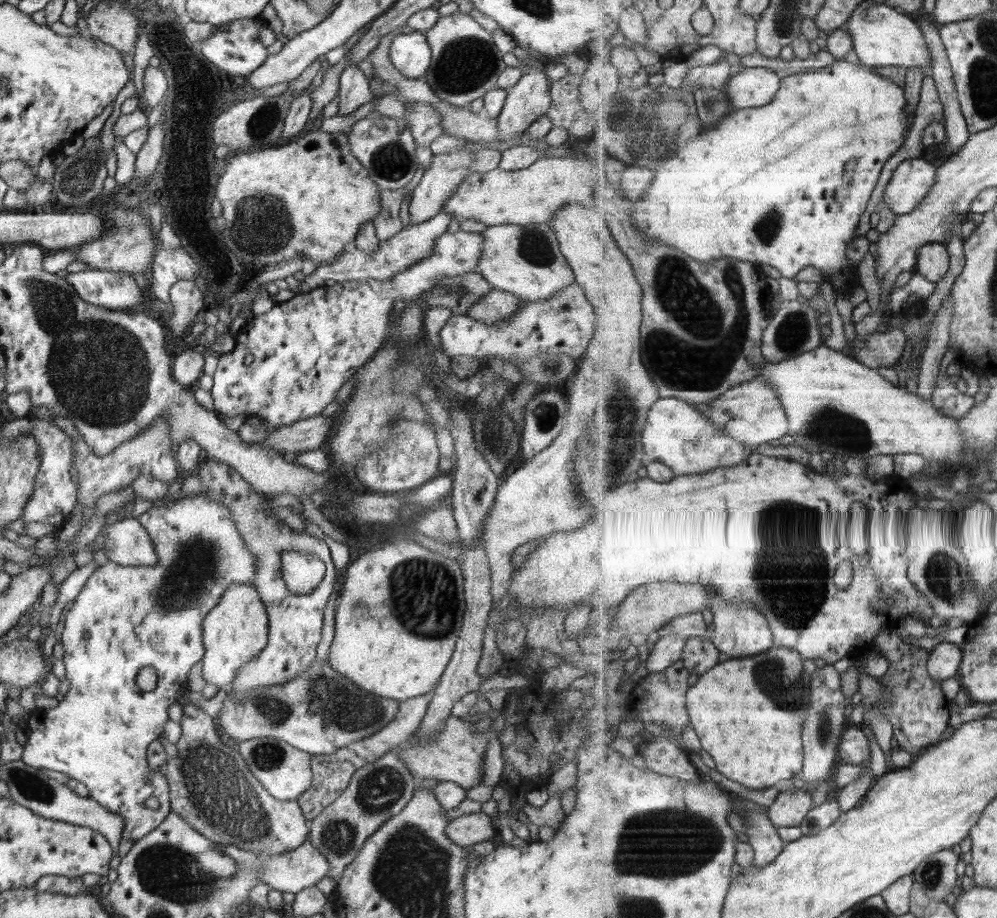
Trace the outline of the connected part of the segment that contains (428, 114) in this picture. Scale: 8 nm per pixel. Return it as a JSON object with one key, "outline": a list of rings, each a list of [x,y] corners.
{"outline":[[[407,101],[404,106],[407,110],[407,118],[404,120],[406,120],[407,128],[410,128],[410,136],[416,144],[416,148],[430,146],[435,138],[445,134],[440,124],[441,114],[430,107],[428,103]]]}

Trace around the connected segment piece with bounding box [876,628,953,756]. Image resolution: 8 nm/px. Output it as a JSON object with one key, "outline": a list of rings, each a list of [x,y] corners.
{"outline":[[[897,628],[882,629],[876,640],[882,654],[892,660],[891,669],[884,676],[884,684],[891,688],[891,706],[886,714],[895,724],[897,738],[906,750],[923,755],[930,744],[940,743],[944,734],[952,730],[951,699],[946,696],[942,681],[933,677],[929,669],[932,651],[919,644],[907,644]]]}

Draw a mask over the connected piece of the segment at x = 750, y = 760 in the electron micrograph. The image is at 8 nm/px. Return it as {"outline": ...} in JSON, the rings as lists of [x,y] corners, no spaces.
{"outline":[[[783,646],[752,657],[726,657],[701,676],[689,690],[689,709],[704,746],[718,758],[724,774],[744,782],[740,786],[750,786],[758,791],[766,791],[782,780],[801,777],[806,770],[806,722],[813,709],[813,678],[814,675],[806,670],[806,656],[798,649]]]}

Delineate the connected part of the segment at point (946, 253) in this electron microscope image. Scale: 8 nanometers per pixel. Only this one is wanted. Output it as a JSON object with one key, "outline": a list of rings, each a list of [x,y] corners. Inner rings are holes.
{"outline":[[[932,242],[924,246],[918,258],[918,272],[932,282],[940,282],[952,268],[952,256],[948,244]]]}

